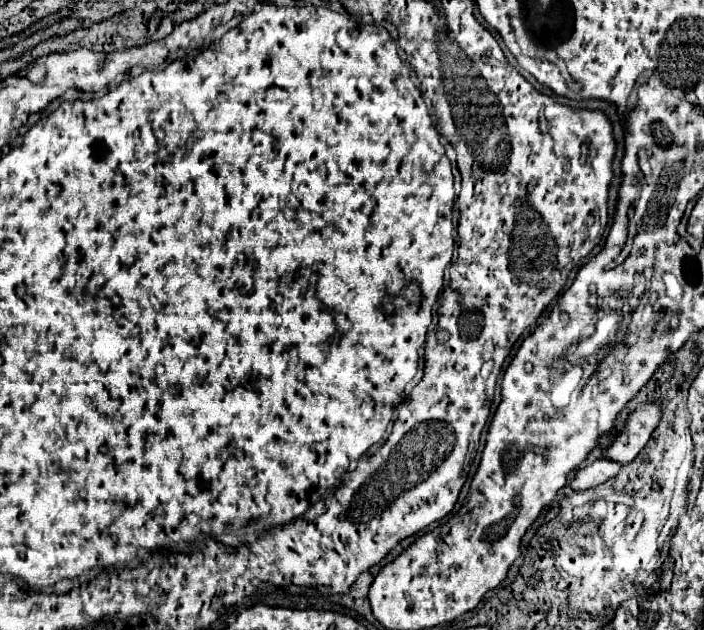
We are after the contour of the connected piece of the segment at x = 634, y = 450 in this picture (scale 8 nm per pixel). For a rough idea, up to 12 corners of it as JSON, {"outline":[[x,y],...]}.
{"outline":[[639,405],[605,451],[605,459],[631,463],[659,425],[663,407]]}

